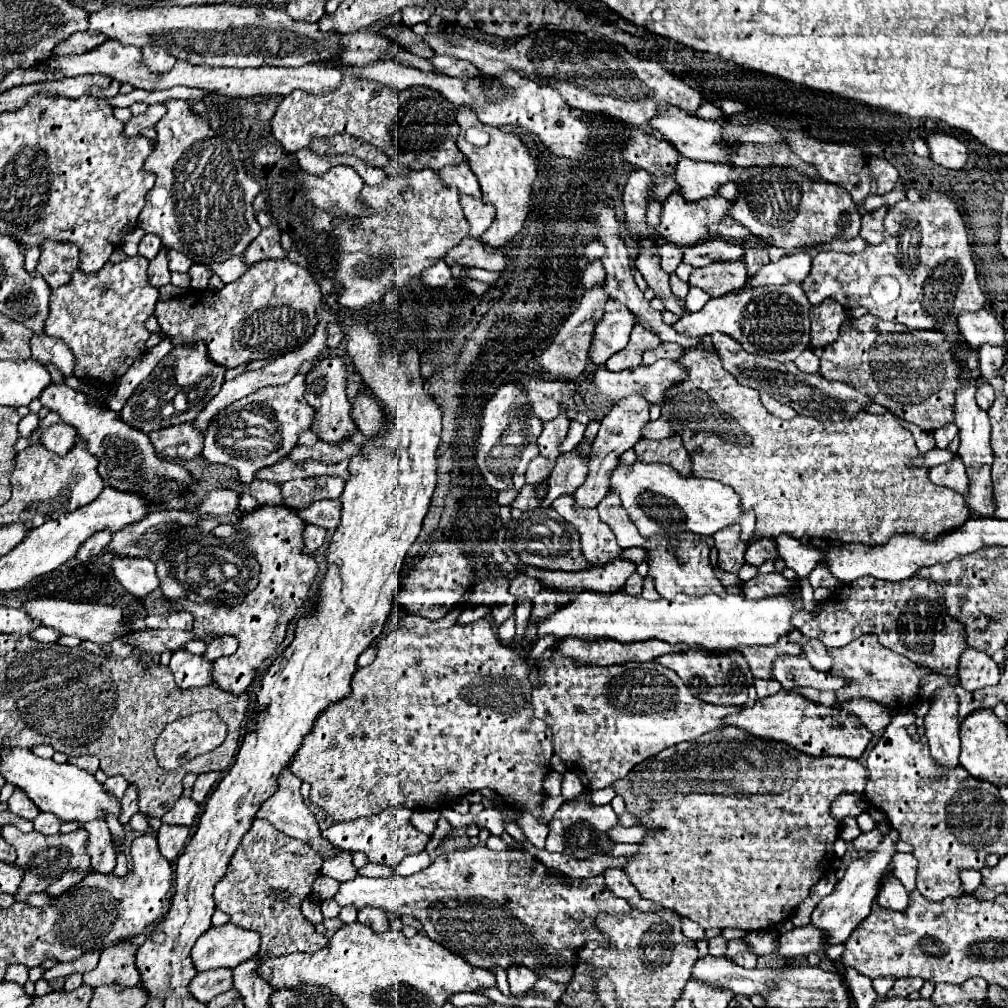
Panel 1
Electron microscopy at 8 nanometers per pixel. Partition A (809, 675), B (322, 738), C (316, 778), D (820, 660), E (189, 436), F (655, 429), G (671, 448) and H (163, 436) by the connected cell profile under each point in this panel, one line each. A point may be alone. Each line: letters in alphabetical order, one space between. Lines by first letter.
A
B C
D
E H
F
G

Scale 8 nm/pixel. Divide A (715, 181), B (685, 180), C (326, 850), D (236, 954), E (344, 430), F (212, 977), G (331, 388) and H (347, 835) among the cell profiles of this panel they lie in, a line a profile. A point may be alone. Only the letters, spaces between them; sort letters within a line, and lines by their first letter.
A B
C
D
E G
F
H

